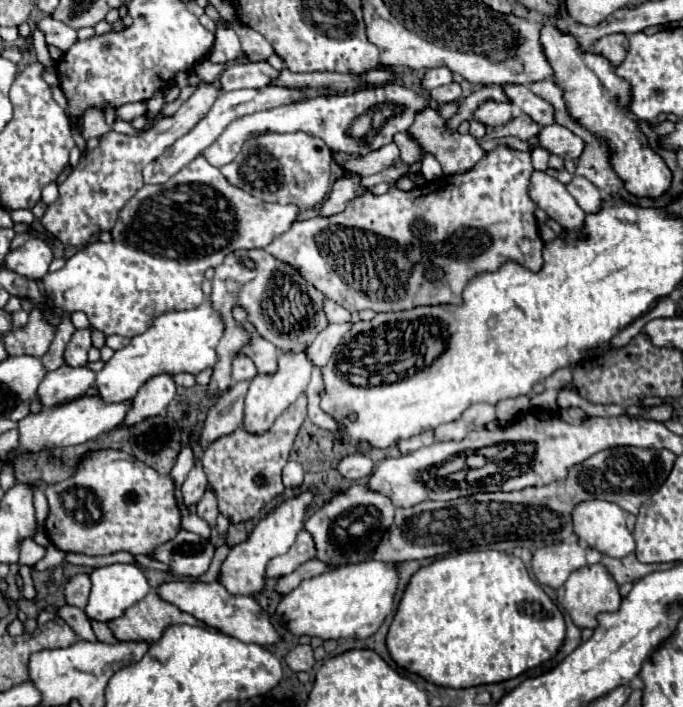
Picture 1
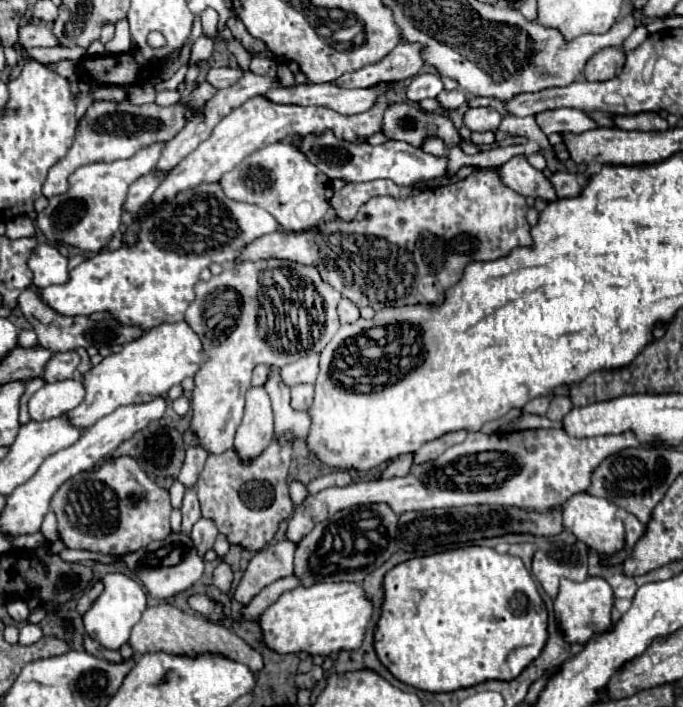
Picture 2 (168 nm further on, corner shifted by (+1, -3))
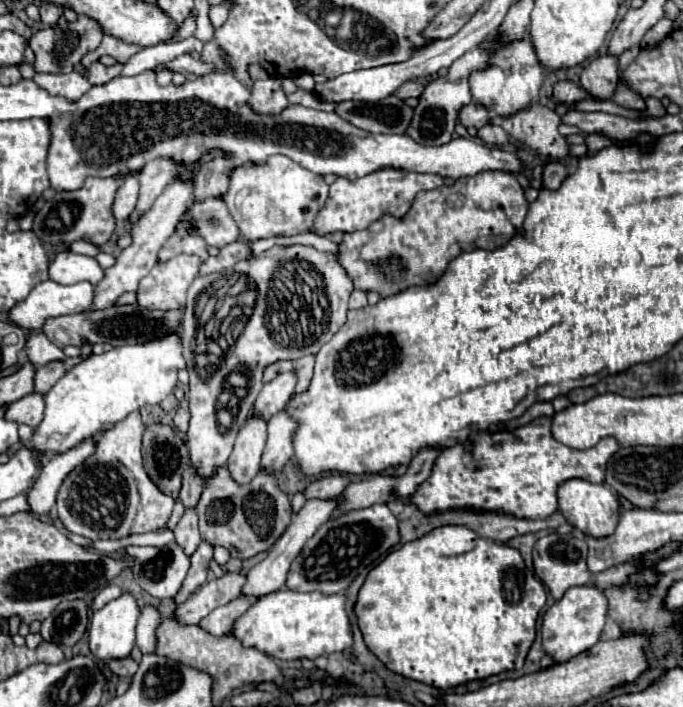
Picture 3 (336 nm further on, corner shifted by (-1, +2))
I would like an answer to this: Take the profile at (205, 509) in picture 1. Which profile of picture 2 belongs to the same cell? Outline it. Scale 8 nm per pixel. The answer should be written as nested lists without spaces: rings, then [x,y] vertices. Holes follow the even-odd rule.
[[[200,519],[196,521],[194,529],[192,529],[192,541],[196,543],[196,553],[200,557],[206,555],[206,551],[210,551],[214,547],[214,541],[216,541],[216,535],[218,535],[218,529],[216,525],[210,521],[210,519]]]

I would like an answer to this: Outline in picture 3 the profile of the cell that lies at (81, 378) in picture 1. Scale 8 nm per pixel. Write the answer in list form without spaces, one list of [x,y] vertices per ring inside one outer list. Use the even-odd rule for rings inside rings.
[[[32,392],[16,402],[10,404],[10,418],[18,424],[28,424],[30,428],[36,428],[44,418],[44,396],[38,392]]]

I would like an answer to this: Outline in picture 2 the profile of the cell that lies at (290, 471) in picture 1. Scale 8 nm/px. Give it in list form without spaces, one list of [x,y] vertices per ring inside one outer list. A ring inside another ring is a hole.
[[[292,481],[292,483],[290,483],[290,499],[292,499],[296,505],[300,505],[300,503],[306,499],[306,495],[308,495],[308,491],[306,491],[306,487],[304,487],[300,481]]]

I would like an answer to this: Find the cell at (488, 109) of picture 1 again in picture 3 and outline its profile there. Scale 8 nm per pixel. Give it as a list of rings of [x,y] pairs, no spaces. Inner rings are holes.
[[[472,102],[468,106],[464,106],[460,110],[460,122],[468,128],[468,126],[474,126],[474,128],[482,128],[490,122],[488,118],[488,108],[484,108],[482,104],[478,102]]]

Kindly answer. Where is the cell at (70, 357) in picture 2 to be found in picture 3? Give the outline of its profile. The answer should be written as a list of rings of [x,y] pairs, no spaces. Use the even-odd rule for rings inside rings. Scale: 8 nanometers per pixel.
[[[60,360],[48,362],[46,366],[42,366],[42,368],[36,370],[34,390],[40,392],[40,394],[46,394],[64,374],[66,374],[66,364],[64,362],[60,362]]]

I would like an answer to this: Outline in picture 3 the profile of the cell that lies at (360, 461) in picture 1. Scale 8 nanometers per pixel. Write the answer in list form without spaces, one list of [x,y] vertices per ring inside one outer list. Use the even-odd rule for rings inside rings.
[[[326,474],[320,480],[314,480],[306,490],[306,498],[332,498],[338,496],[346,486],[350,484],[350,480],[342,474]]]

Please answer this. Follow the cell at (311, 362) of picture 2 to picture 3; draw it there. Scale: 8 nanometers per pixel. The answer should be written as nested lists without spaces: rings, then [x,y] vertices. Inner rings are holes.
[[[290,370],[286,374],[280,374],[272,382],[264,384],[262,392],[256,398],[254,410],[260,412],[268,420],[272,414],[276,414],[278,410],[282,410],[286,406],[288,398],[294,394],[296,384],[298,384],[298,376],[296,376],[294,370]]]

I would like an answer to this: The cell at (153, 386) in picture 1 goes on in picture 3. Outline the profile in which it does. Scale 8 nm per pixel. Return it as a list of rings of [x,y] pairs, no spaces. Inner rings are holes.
[[[88,438],[66,452],[50,456],[42,464],[42,470],[38,472],[32,488],[26,492],[26,500],[28,500],[32,514],[36,514],[36,516],[50,514],[50,510],[56,504],[56,494],[58,494],[62,480],[76,466],[80,466],[86,458],[90,458],[94,452],[96,452],[96,442],[92,438]]]

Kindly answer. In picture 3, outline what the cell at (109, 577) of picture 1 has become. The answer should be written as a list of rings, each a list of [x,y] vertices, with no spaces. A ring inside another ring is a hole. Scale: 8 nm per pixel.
[[[124,592],[94,612],[88,628],[92,654],[102,662],[130,656],[140,612],[142,610],[130,592]]]

